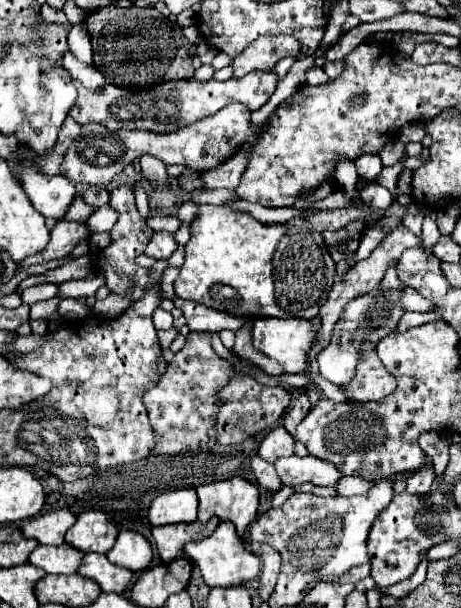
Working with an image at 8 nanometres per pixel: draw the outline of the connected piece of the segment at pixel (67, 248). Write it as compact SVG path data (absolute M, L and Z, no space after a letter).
M59 220L55 224L55 228L51 230L51 238L49 238L47 248L33 254L33 256L27 256L25 260L21 260L19 268L29 268L33 264L45 264L45 262L51 262L51 260L65 258L73 250L73 246L83 238L89 238L87 226L83 222Z

